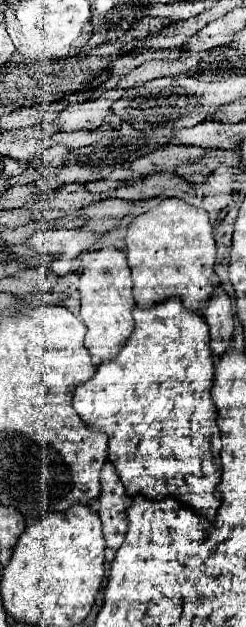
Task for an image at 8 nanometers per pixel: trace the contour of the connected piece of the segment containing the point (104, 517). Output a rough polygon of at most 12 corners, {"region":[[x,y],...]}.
{"region":[[110,461],[102,467],[98,515],[118,549],[126,535],[126,495]]}

